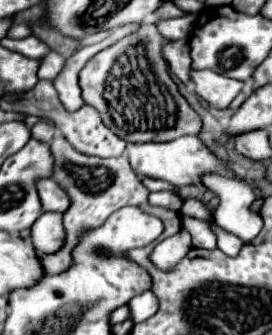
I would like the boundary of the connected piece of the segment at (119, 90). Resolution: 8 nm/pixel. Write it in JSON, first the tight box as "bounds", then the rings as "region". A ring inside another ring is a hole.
{"bounds":[79,21,201,143],"region":[[[141,21],[137,31],[123,37],[121,41],[113,43],[111,47],[99,51],[95,57],[91,57],[87,61],[87,65],[81,69],[79,73],[79,81],[81,81],[81,89],[83,89],[83,101],[93,105],[101,117],[103,123],[121,139],[129,141],[129,143],[145,143],[145,141],[173,141],[177,137],[183,135],[197,135],[201,131],[201,117],[193,111],[193,107],[187,103],[187,99],[179,93],[175,81],[171,79],[169,71],[167,71],[167,61],[163,57],[163,45],[169,43],[169,39],[165,39],[153,21]],[[117,63],[117,75],[113,75],[111,71],[115,69]]]}

